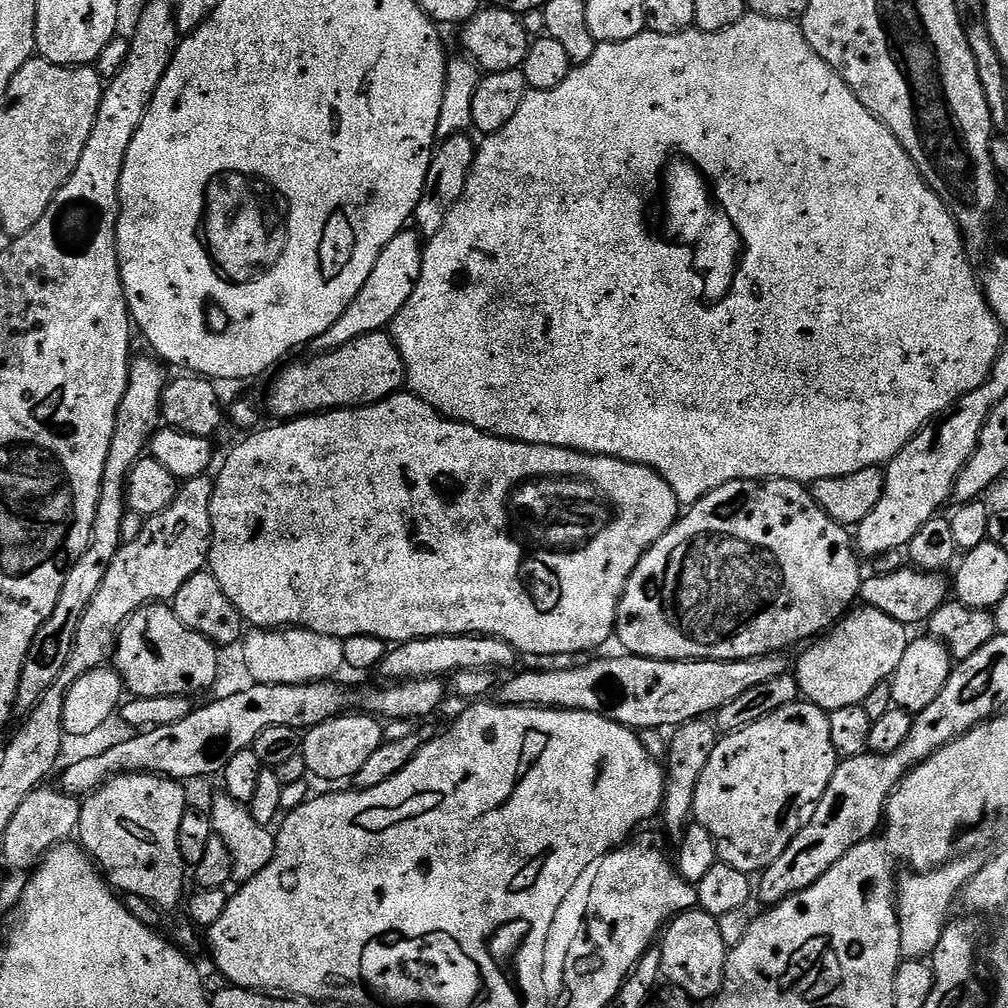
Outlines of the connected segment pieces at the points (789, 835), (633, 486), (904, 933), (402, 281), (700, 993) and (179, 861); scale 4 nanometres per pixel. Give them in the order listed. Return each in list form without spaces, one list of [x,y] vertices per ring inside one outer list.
[[[807,702],[782,706],[782,710],[774,710],[774,714],[770,714],[737,732],[721,735],[717,739],[714,754],[710,754],[710,762],[706,762],[706,770],[702,770],[702,778],[698,778],[698,786],[694,790],[692,814],[695,823],[701,824],[706,830],[710,830],[710,838],[714,838],[716,855],[723,863],[734,866],[734,870],[742,870],[749,874],[763,873],[764,869],[769,868],[784,853],[786,846],[790,846],[790,842],[799,834],[802,825],[805,823],[806,813],[816,807],[817,802],[822,798],[822,794],[826,794],[826,786],[830,786],[830,778],[834,778],[837,763],[838,757],[834,750],[834,742],[830,742],[828,713],[823,708],[819,708],[818,705]]]
[[[401,390],[401,391],[398,391],[398,392],[395,392],[395,393],[394,393],[394,394],[393,394],[393,395],[392,395],[392,396],[388,396],[388,397],[387,397],[387,398],[386,398],[386,399],[384,399],[384,400],[383,400],[383,401],[382,401],[382,402],[378,402],[378,403],[377,403],[377,404],[369,404],[369,405],[368,405],[368,407],[366,407],[366,408],[341,408],[341,409],[339,409],[339,410],[333,410],[333,411],[331,411],[331,412],[322,412],[322,413],[319,413],[319,414],[317,414],[317,415],[315,415],[315,416],[302,416],[302,417],[300,417],[300,419],[299,419],[299,420],[290,420],[290,421],[287,421],[287,422],[276,422],[276,423],[273,423],[273,425],[274,425],[274,426],[273,426],[273,428],[264,428],[264,427],[261,427],[261,428],[260,428],[260,429],[259,429],[259,430],[256,430],[256,431],[253,431],[253,432],[252,432],[252,433],[251,433],[251,434],[248,434],[248,435],[245,435],[245,436],[248,436],[248,437],[246,437],[246,438],[245,438],[245,440],[244,440],[244,441],[242,441],[242,442],[241,442],[241,444],[240,444],[240,445],[238,445],[238,446],[237,446],[237,448],[236,448],[236,449],[234,449],[234,450],[233,450],[233,452],[232,452],[232,453],[230,453],[230,454],[229,454],[229,456],[228,456],[228,461],[226,461],[226,462],[225,462],[225,464],[224,464],[224,469],[222,469],[222,470],[221,470],[221,472],[220,472],[220,477],[219,477],[219,476],[218,476],[218,475],[217,475],[217,476],[216,476],[216,477],[215,477],[215,480],[214,480],[214,483],[215,483],[215,485],[216,485],[216,489],[215,489],[215,490],[214,490],[214,498],[213,498],[213,499],[212,499],[212,549],[211,549],[211,550],[210,550],[210,554],[209,554],[209,555],[208,555],[208,568],[209,568],[209,569],[210,569],[210,571],[211,571],[211,574],[212,574],[212,576],[213,576],[213,577],[214,577],[214,578],[218,578],[218,586],[222,586],[222,590],[223,590],[223,591],[224,591],[224,593],[225,593],[225,594],[226,594],[226,598],[230,598],[230,602],[234,602],[234,606],[235,606],[235,607],[236,607],[236,608],[237,608],[237,610],[239,610],[239,612],[241,612],[241,613],[242,613],[242,614],[243,614],[243,616],[244,616],[244,618],[245,618],[245,621],[247,621],[247,623],[248,623],[248,624],[249,624],[249,625],[252,625],[252,626],[255,626],[255,627],[258,627],[258,628],[267,628],[267,629],[269,629],[269,630],[280,630],[280,629],[283,629],[283,628],[284,628],[284,627],[285,627],[285,626],[287,626],[287,627],[290,627],[290,628],[309,628],[309,630],[311,630],[311,631],[312,631],[312,632],[317,632],[317,633],[318,633],[318,634],[326,634],[326,635],[327,635],[327,636],[336,636],[336,637],[337,637],[337,638],[339,638],[339,640],[342,640],[342,641],[343,641],[343,640],[345,640],[345,639],[346,639],[346,638],[350,638],[350,637],[351,637],[351,636],[357,636],[357,635],[358,635],[358,634],[366,634],[366,635],[367,635],[367,636],[373,636],[373,637],[374,637],[374,638],[382,638],[382,639],[383,639],[383,640],[385,640],[385,642],[403,642],[403,641],[405,641],[405,640],[425,640],[425,638],[427,638],[427,636],[471,636],[471,635],[473,635],[473,634],[475,634],[475,635],[477,635],[477,636],[497,636],[497,637],[498,637],[498,639],[500,639],[500,640],[505,640],[505,642],[506,642],[506,643],[508,643],[508,644],[511,644],[511,645],[512,645],[512,647],[513,647],[513,648],[515,648],[515,649],[516,649],[516,651],[517,651],[517,653],[520,653],[520,654],[523,654],[523,655],[524,655],[524,652],[525,652],[525,654],[526,654],[526,655],[528,655],[528,656],[572,656],[572,655],[574,655],[574,654],[575,654],[575,652],[592,652],[592,651],[594,651],[594,650],[595,650],[595,648],[600,648],[600,647],[602,647],[602,646],[603,646],[603,644],[604,644],[604,643],[606,643],[606,642],[607,642],[607,640],[608,640],[608,639],[609,639],[609,640],[610,640],[610,641],[611,641],[611,640],[612,640],[612,639],[613,639],[613,636],[614,636],[614,633],[615,633],[615,631],[616,631],[616,611],[617,611],[617,610],[618,610],[618,606],[619,606],[619,605],[620,605],[620,599],[621,599],[621,598],[622,598],[622,594],[623,594],[623,593],[624,593],[624,591],[625,591],[625,590],[626,590],[626,586],[627,586],[627,585],[628,585],[628,579],[629,579],[629,578],[630,578],[630,574],[634,574],[634,570],[635,570],[635,569],[636,569],[636,567],[637,567],[637,566],[638,566],[638,562],[639,562],[639,561],[640,561],[640,560],[641,560],[641,559],[642,559],[642,557],[643,557],[643,556],[644,556],[644,555],[646,555],[646,553],[648,553],[648,551],[649,551],[649,550],[650,550],[650,546],[654,546],[654,542],[658,542],[658,538],[662,538],[662,534],[666,534],[666,530],[670,530],[670,529],[671,529],[671,528],[673,528],[673,527],[674,527],[674,526],[675,526],[675,524],[676,524],[676,522],[677,522],[677,519],[678,519],[678,517],[679,517],[679,516],[680,516],[680,515],[681,515],[681,512],[682,512],[682,505],[681,505],[681,503],[680,503],[680,499],[679,499],[679,498],[678,498],[678,497],[676,497],[676,495],[675,495],[675,494],[674,494],[674,490],[673,490],[673,489],[672,489],[672,488],[671,488],[671,487],[670,487],[670,485],[668,485],[668,483],[666,483],[666,481],[664,481],[664,480],[663,480],[663,479],[662,479],[662,477],[660,477],[660,475],[659,475],[659,474],[657,474],[657,472],[656,472],[656,471],[654,471],[654,470],[653,470],[653,468],[647,468],[647,467],[646,467],[646,466],[642,466],[642,465],[641,465],[641,464],[631,464],[631,463],[630,463],[630,462],[626,462],[626,461],[625,461],[625,460],[619,460],[619,459],[618,459],[618,458],[617,458],[617,457],[616,457],[616,456],[591,456],[591,455],[590,455],[590,454],[589,454],[589,452],[575,452],[575,451],[574,451],[574,450],[570,450],[570,449],[569,449],[569,448],[555,448],[555,447],[554,447],[554,446],[546,446],[546,445],[545,445],[545,444],[524,444],[524,443],[522,443],[522,441],[520,441],[520,440],[506,440],[506,439],[504,439],[504,437],[502,437],[502,436],[489,436],[489,435],[487,435],[487,434],[485,434],[485,432],[483,432],[483,431],[482,431],[482,430],[478,430],[478,429],[477,429],[477,428],[475,428],[475,427],[474,427],[474,426],[470,426],[470,425],[469,425],[469,424],[462,424],[462,423],[460,423],[460,421],[459,421],[459,420],[449,420],[449,419],[448,419],[448,417],[447,417],[447,416],[442,416],[442,415],[440,415],[440,413],[439,413],[439,412],[437,412],[437,411],[436,411],[436,409],[435,409],[435,408],[432,408],[432,407],[430,407],[430,406],[429,406],[429,405],[428,405],[428,403],[427,403],[427,402],[426,402],[426,401],[425,401],[425,400],[419,400],[419,399],[418,399],[418,397],[416,397],[416,396],[413,396],[413,395],[412,395],[412,393],[411,393],[411,392],[409,392],[409,391],[407,391],[407,390]]]
[[[972,854],[957,856],[943,864],[940,868],[933,868],[919,874],[908,874],[905,880],[901,879],[898,884],[898,915],[900,918],[900,950],[908,958],[928,958],[938,946],[938,942],[944,933],[944,927],[950,923],[953,915],[952,903],[957,903],[958,897],[963,893],[965,886],[974,878],[974,874],[980,869],[981,861]]]
[[[405,230],[398,233],[378,254],[378,262],[374,262],[374,270],[370,270],[370,278],[366,278],[366,286],[358,290],[354,302],[346,306],[342,318],[326,330],[318,338],[314,338],[310,348],[313,353],[333,352],[346,342],[354,342],[354,338],[362,338],[366,334],[385,331],[391,325],[392,319],[410,302],[410,294],[414,294],[414,286],[418,286],[418,278],[422,274],[422,258],[424,244],[419,231]]]
[[[703,910],[681,912],[665,927],[658,947],[664,967],[662,976],[671,987],[682,989],[696,1002],[708,1002],[717,996],[724,984],[730,951],[726,942],[722,942],[722,930],[718,930],[717,917]]]
[[[128,772],[124,776],[107,780],[80,805],[79,843],[106,873],[109,885],[124,894],[141,895],[163,910],[176,908],[179,904],[181,907],[186,896],[186,865],[182,850],[178,850],[178,826],[182,826],[182,818],[190,807],[184,788],[185,785],[181,781],[166,776],[154,776],[150,772]]]

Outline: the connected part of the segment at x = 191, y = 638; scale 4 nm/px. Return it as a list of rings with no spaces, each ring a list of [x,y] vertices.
[[[157,602],[138,609],[119,629],[114,667],[133,697],[192,698],[195,692],[206,691],[219,678],[220,656],[216,652],[219,652],[217,645],[180,621],[175,607]]]

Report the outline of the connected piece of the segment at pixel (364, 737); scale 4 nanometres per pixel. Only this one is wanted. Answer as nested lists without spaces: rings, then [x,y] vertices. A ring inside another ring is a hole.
[[[345,714],[307,729],[303,733],[302,754],[306,758],[309,773],[320,780],[351,781],[374,755],[374,750],[378,750],[378,746],[384,743],[386,733],[380,724],[383,723],[371,714]]]

